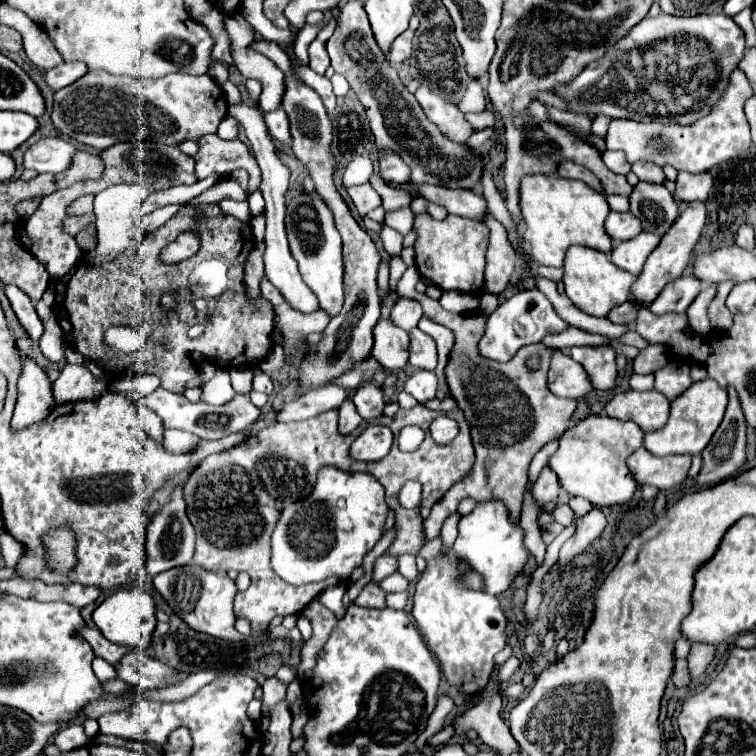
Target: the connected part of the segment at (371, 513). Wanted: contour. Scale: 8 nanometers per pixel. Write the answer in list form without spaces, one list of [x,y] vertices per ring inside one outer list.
[[[323,466],[313,492],[281,512],[271,536],[271,568],[293,586],[321,582],[331,576],[349,582],[371,546],[381,540],[387,514],[385,488],[375,476]]]

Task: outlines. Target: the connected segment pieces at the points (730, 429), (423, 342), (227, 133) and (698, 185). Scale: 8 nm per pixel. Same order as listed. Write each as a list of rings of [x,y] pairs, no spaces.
[[[729,388],[729,404],[723,416],[723,422],[719,424],[717,432],[713,434],[711,442],[707,444],[707,448],[703,450],[703,466],[701,472],[697,476],[697,484],[699,486],[711,486],[711,484],[719,484],[731,476],[735,476],[739,472],[739,468],[745,464],[745,430],[747,424],[743,420],[743,410],[739,408],[739,398],[735,396],[735,390]]]
[[[413,328],[409,332],[409,366],[415,370],[435,370],[437,366],[437,348],[431,336]]]
[[[227,116],[221,124],[219,124],[219,130],[217,130],[217,134],[221,136],[221,138],[227,138],[227,140],[233,140],[233,138],[237,138],[237,130],[239,130],[239,124],[237,124],[237,120],[233,118],[233,116]]]
[[[679,172],[675,180],[675,198],[683,202],[695,202],[695,200],[705,200],[709,190],[711,190],[711,174],[701,172],[701,174],[691,174],[691,172]]]

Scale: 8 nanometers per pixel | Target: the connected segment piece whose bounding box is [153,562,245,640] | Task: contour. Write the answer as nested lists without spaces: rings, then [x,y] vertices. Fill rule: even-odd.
[[[189,562],[185,566],[177,566],[171,570],[165,570],[153,578],[155,590],[169,602],[171,610],[185,620],[193,630],[199,630],[203,634],[211,634],[217,638],[233,640],[233,638],[245,638],[235,630],[235,614],[233,614],[233,596],[237,592],[235,582],[229,576],[219,576],[215,572],[209,572],[195,562]]]

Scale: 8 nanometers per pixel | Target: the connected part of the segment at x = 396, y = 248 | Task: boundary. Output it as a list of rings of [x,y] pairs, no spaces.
[[[383,224],[380,238],[383,242],[385,250],[391,257],[400,256],[404,239],[401,234],[392,228],[389,228],[386,224]]]

